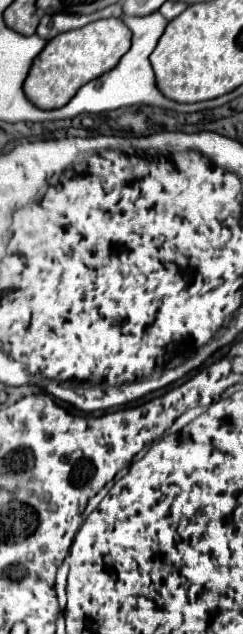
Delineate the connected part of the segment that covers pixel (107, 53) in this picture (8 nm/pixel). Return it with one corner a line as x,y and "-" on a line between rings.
103,18
79,30
63,32
61,36
49,40
41,54
35,58
23,84
25,96
43,110
61,108
75,96
75,92
81,86
109,72
119,62
119,58
129,50
129,46
131,30
123,24
121,18

